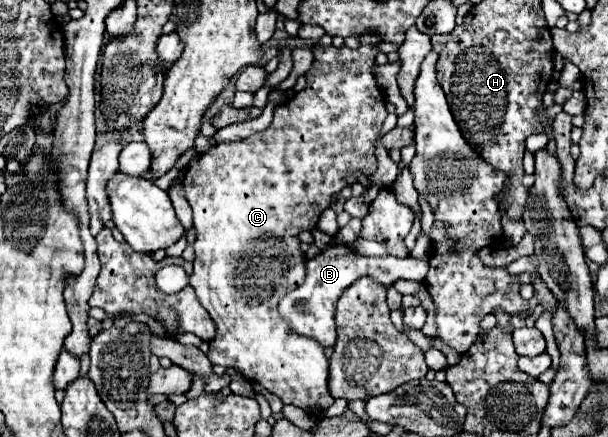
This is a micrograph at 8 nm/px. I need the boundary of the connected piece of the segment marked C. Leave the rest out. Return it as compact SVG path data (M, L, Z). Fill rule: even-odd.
M365 31L365 35L359 37L359 47L357 49L349 49L349 47L323 47L319 43L315 43L311 47L313 51L313 63L309 67L309 71L305 73L307 77L307 87L303 91L299 91L293 99L289 99L287 103L281 103L275 107L273 111L273 121L271 125L261 131L261 133L253 133L251 137L243 139L243 141L235 141L235 143L221 143L221 145L215 145L211 151L207 151L205 155L201 155L195 163L191 163L189 171L185 173L185 179L183 179L183 191L185 191L185 199L187 203L191 205L193 209L193 223L195 223L195 229L197 229L197 241L195 241L195 271L189 279L191 287L195 289L201 305L207 309L207 313L211 315L217 331L215 331L215 337L213 341L209 343L209 361L213 365L223 365L223 367L231 367L231 369L237 369L245 379L249 381L255 381L259 385L263 385L269 393L277 395L285 405L295 405L295 407L301 407L301 409L307 409L307 411L319 411L319 409L327 409L333 405L333 397L329 395L329 389L327 389L327 375L329 375L329 361L325 359L323 355L323 349L317 341L305 337L305 335L297 335L295 331L289 331L289 323L285 323L285 319L281 319L279 311L277 311L277 303L293 289L293 287L299 287L301 285L301 279L305 279L305 255L303 251L299 249L299 233L301 231L313 231L315 225L317 225L317 219L319 215L331 205L331 195L339 193L343 187L347 187L345 183L345 177L355 173L355 171L361 171L365 177L371 177L377 169L377 159L375 159L375 139L381 131L381 125L387 117L387 109L385 109L385 97L375 81L375 75L373 75L373 67L375 67L375 57L379 53L377 45L381 43L381 39L377 39L377 35L373 35L373 31Z

